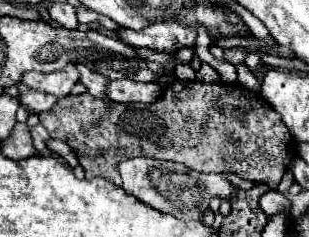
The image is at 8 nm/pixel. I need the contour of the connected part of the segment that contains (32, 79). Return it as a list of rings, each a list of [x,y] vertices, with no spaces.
[[[75,64],[65,66],[65,70],[59,72],[51,72],[51,74],[41,74],[41,72],[25,72],[21,78],[21,84],[39,90],[39,92],[47,92],[53,94],[57,98],[63,98],[71,92],[73,84],[79,80],[79,72],[75,68]]]

